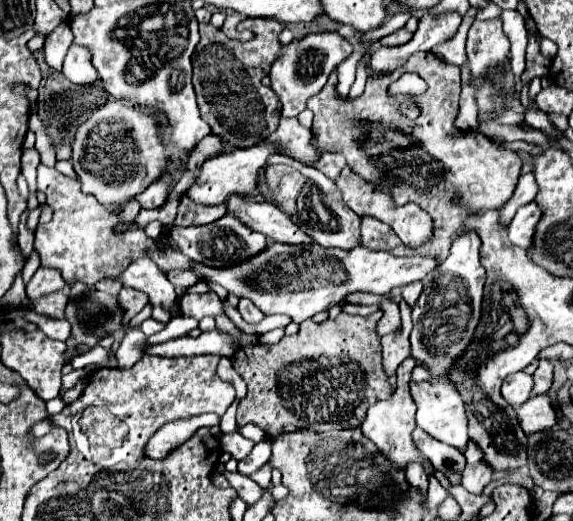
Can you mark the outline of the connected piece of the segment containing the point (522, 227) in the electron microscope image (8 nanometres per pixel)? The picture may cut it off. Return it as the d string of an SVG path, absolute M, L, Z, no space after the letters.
M537 202L521 206L508 226L508 238L512 244L525 250L531 249L533 236L535 236L535 226L537 226L541 216L543 216L543 210Z

